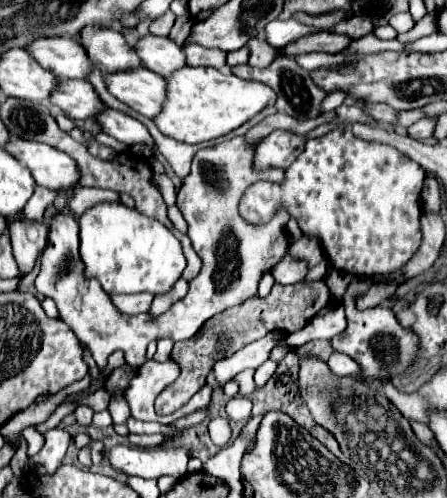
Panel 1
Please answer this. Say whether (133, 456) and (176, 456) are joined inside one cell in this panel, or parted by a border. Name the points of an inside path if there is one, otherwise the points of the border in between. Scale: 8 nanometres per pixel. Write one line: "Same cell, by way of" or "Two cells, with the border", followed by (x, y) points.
Same cell, by way of (137, 463)

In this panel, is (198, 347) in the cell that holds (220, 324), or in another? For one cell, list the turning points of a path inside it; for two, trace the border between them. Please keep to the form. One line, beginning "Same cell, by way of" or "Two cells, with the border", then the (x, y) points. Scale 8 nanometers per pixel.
Same cell, by way of (207, 334)

